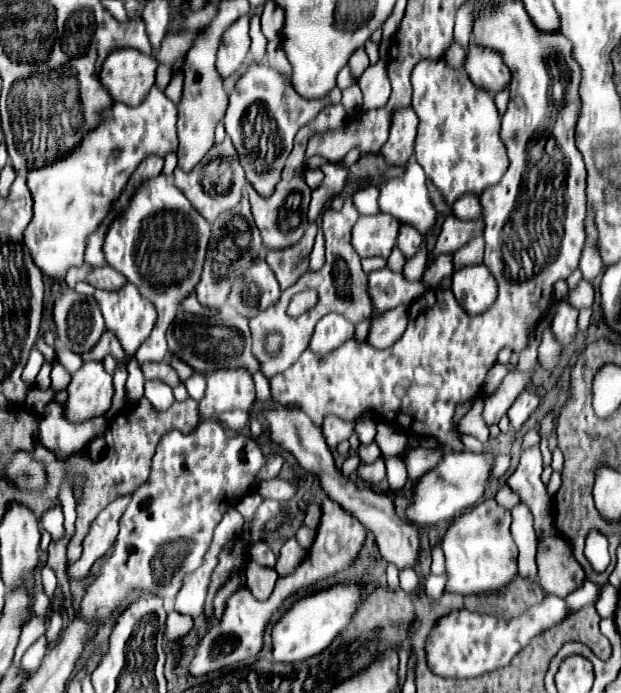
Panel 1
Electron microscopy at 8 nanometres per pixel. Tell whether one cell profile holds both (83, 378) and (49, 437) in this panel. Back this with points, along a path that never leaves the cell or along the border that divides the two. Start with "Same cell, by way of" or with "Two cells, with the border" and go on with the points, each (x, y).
Two cells, with the border (62, 403), (64, 419), (67, 419), (74, 425), (104, 416)

